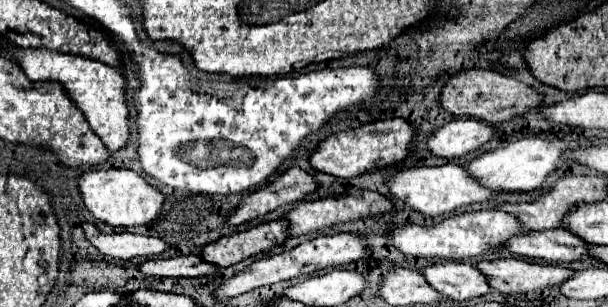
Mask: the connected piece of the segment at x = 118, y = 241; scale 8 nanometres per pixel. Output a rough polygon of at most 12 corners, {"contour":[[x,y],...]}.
{"contour":[[90,222],[86,238],[102,254],[130,260],[172,248],[128,230],[104,234]]}

